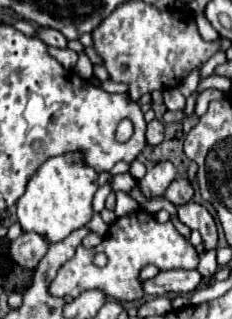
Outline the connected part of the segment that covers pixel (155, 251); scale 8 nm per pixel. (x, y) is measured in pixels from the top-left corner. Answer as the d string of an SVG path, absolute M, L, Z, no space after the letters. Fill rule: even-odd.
M138 210L128 216L122 216L114 220L108 228L108 234L102 238L102 242L94 248L78 246L76 254L58 270L58 276L50 282L50 294L52 296L80 296L86 290L100 288L106 296L114 300L138 300L144 296L140 290L140 268L154 264L156 268L186 268L192 270L198 266L198 254L194 246L184 240L184 236L178 234L178 230L172 226L172 222L160 224L150 212ZM98 252L104 252L108 256L108 264L104 268L98 268L94 264L94 256Z

